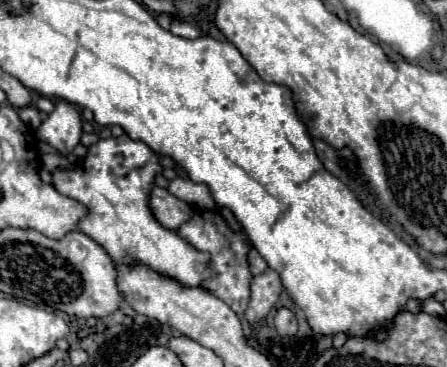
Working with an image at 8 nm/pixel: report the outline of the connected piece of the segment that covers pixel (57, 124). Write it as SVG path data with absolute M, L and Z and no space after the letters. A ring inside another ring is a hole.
M58 101L54 111L36 129L36 137L40 141L50 143L62 155L68 155L68 151L80 143L80 135L82 135L80 113L68 101Z

